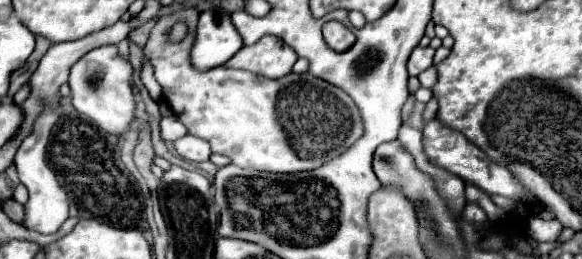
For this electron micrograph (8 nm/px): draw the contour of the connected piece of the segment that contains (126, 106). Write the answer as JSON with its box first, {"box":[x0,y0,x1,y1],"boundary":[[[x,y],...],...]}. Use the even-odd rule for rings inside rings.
{"box":[68,45,134,135],"boundary":[[[102,45],[82,55],[70,69],[68,85],[72,89],[72,105],[78,113],[96,121],[98,127],[112,135],[122,135],[134,119],[134,95],[132,95],[132,65],[124,61],[116,45]]]}

